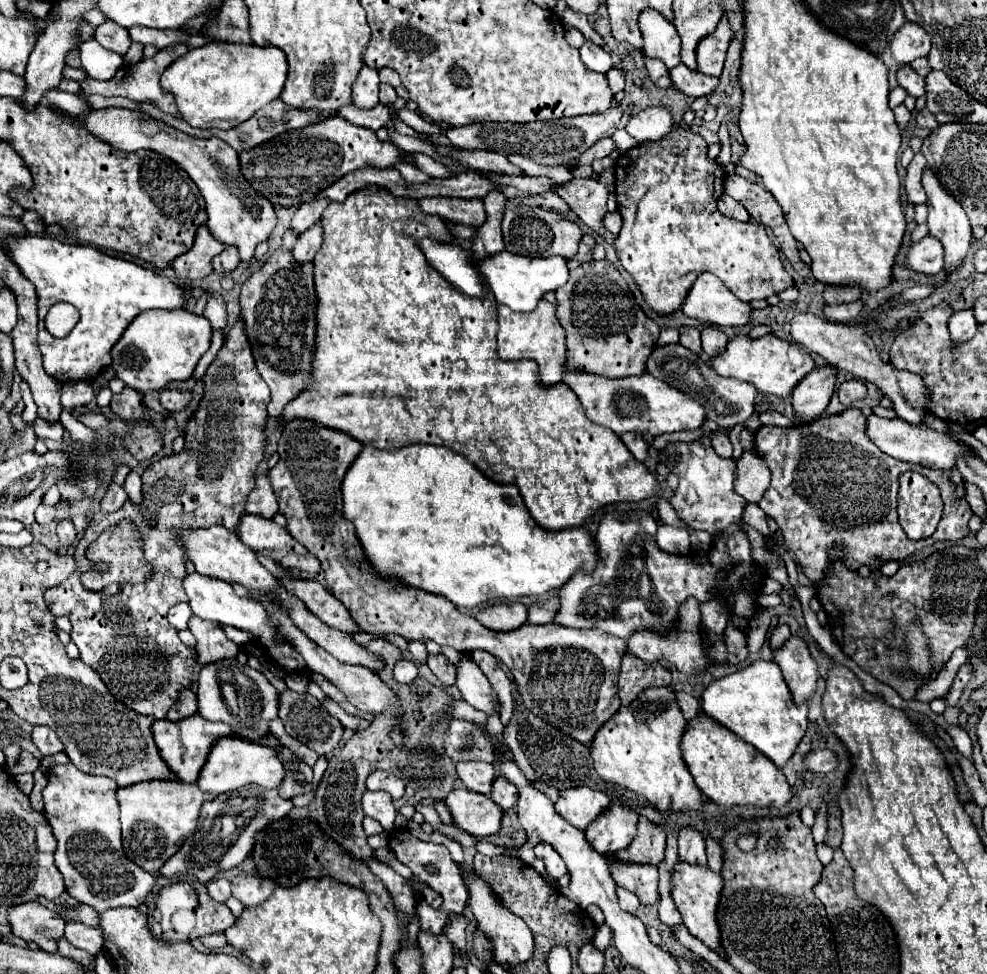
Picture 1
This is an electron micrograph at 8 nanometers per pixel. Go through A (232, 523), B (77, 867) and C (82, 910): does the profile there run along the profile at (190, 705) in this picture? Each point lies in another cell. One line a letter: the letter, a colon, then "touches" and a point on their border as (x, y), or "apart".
A: touches (175, 703)
B: apart
C: apart

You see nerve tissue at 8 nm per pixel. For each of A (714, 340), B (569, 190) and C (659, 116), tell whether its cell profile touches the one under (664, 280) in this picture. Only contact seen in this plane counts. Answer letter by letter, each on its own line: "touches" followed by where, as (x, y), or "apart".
A: apart
B: touches (614, 179)
C: touches (658, 139)

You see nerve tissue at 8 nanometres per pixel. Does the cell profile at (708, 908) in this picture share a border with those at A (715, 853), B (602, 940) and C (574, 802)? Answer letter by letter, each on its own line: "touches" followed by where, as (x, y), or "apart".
A: touches (713, 870)
B: apart
C: apart

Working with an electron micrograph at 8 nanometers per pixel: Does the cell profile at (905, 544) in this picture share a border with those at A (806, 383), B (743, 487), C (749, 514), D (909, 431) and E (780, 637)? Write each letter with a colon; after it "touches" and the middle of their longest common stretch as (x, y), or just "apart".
A: touches (811, 420)
B: touches (769, 471)
C: touches (761, 509)
D: touches (899, 459)
E: apart

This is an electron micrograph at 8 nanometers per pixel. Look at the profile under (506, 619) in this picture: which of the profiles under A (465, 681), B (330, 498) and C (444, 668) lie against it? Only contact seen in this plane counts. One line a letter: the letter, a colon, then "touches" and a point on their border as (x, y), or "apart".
A: apart
B: touches (495, 629)
C: apart

